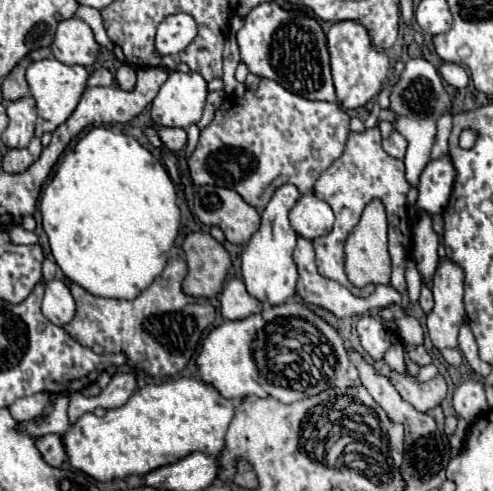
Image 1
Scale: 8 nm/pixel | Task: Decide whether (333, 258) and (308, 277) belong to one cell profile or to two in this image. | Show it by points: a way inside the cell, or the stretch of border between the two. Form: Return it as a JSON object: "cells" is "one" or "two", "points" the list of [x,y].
{"cells":"two","points":[[312,241],[316,254],[316,267],[321,276],[336,280],[358,297],[370,296],[375,291],[376,285]]}

